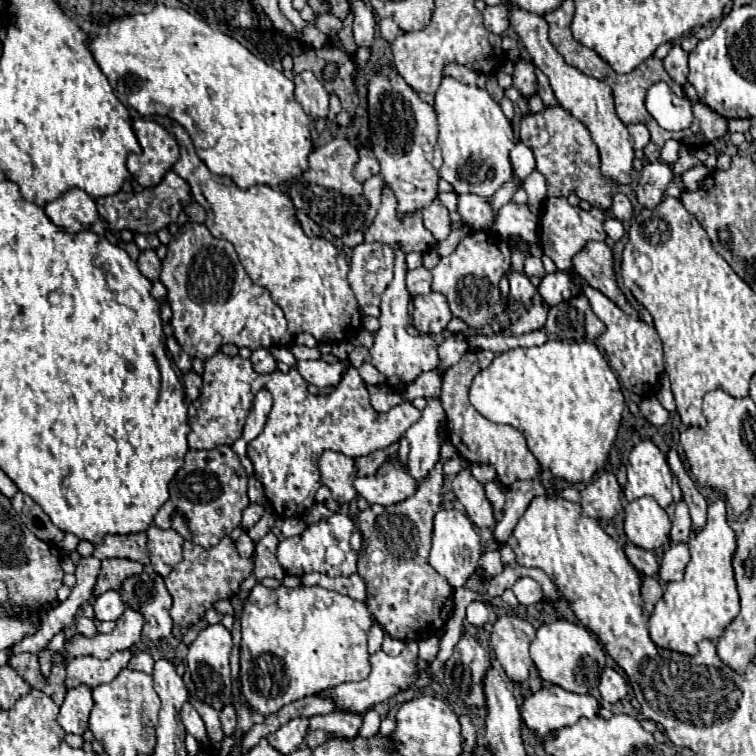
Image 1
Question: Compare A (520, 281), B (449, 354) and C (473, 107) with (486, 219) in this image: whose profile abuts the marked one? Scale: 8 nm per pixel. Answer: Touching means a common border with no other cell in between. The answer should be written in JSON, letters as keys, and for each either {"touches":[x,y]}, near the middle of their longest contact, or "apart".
{"A":"apart","B":"apart","C":{"touches":[479,195]}}

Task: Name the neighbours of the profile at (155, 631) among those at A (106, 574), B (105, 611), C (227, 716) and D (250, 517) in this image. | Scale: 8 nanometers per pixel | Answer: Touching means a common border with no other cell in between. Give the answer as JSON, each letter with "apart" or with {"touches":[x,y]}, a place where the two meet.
{"A":{"touches":[128,577]},"B":{"touches":[121,600]},"C":"apart","D":"apart"}

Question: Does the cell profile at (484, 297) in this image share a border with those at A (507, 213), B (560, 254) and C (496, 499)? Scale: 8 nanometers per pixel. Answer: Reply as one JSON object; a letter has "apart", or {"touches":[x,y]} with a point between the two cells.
{"A":{"touches":[498,237]},"B":"apart","C":"apart"}

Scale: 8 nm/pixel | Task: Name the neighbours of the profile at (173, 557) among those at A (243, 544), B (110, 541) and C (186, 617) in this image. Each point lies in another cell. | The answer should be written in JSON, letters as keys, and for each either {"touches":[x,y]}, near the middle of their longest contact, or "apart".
{"A":"apart","B":{"touches":[146,548]},"C":{"touches":[177,562]}}

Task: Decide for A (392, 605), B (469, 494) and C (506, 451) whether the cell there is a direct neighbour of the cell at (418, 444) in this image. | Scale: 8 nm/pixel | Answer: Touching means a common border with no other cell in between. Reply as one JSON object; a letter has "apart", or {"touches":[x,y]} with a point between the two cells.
{"A":{"touches":[428,473]},"B":"apart","C":{"touches":[444,411]}}

